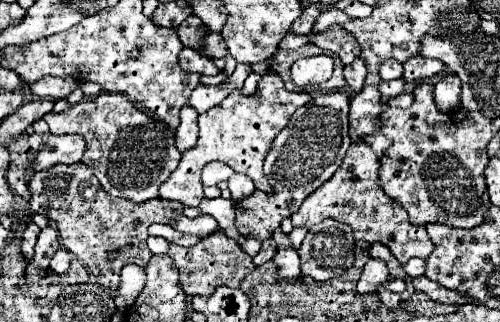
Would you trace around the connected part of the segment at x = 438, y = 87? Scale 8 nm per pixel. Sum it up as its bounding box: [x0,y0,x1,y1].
[435,74,459,112]

